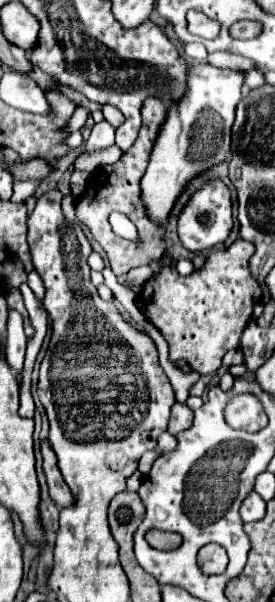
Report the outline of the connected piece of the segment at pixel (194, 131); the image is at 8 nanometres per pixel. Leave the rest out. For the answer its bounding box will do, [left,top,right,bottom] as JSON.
[141,63,243,227]

